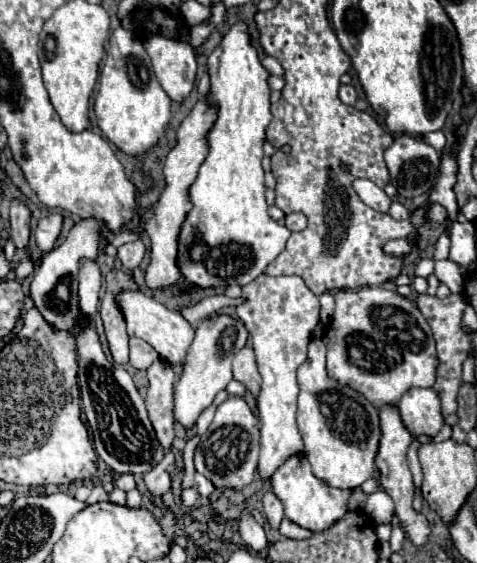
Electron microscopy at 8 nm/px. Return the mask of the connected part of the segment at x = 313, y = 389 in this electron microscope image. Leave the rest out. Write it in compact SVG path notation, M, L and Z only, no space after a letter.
M323 340L309 342L307 362L301 364L299 378L299 408L297 426L305 442L305 458L311 462L313 474L335 488L357 488L375 474L375 454L381 438L377 408L373 408L365 396L357 390L337 384L329 378L325 368L327 348Z

